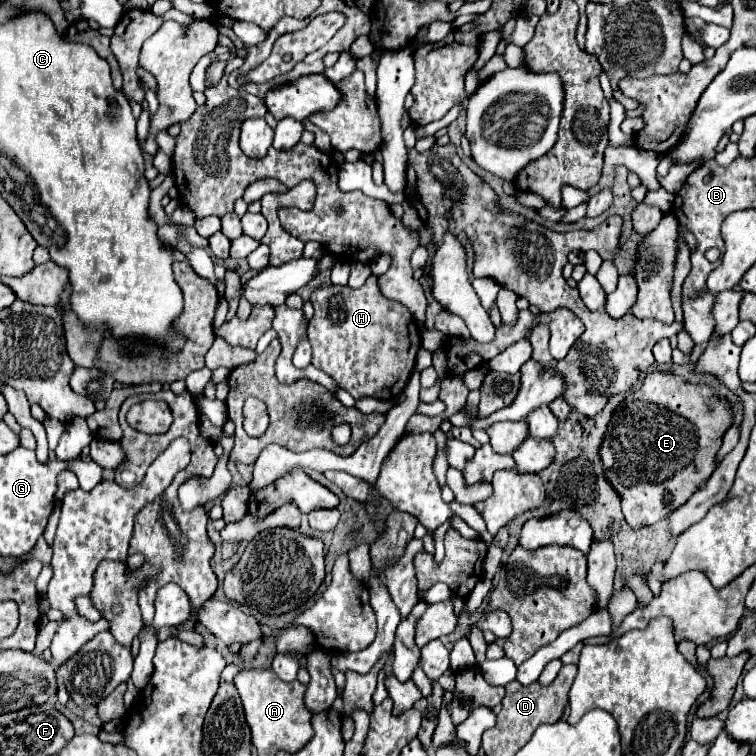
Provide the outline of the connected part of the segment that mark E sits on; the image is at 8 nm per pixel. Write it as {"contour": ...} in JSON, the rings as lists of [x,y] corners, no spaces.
{"contour":[[[667,370],[649,372],[641,388],[615,408],[599,446],[605,480],[621,498],[625,522],[631,528],[651,526],[683,506],[717,468],[717,452],[731,424],[731,404],[711,386],[691,384]]]}

